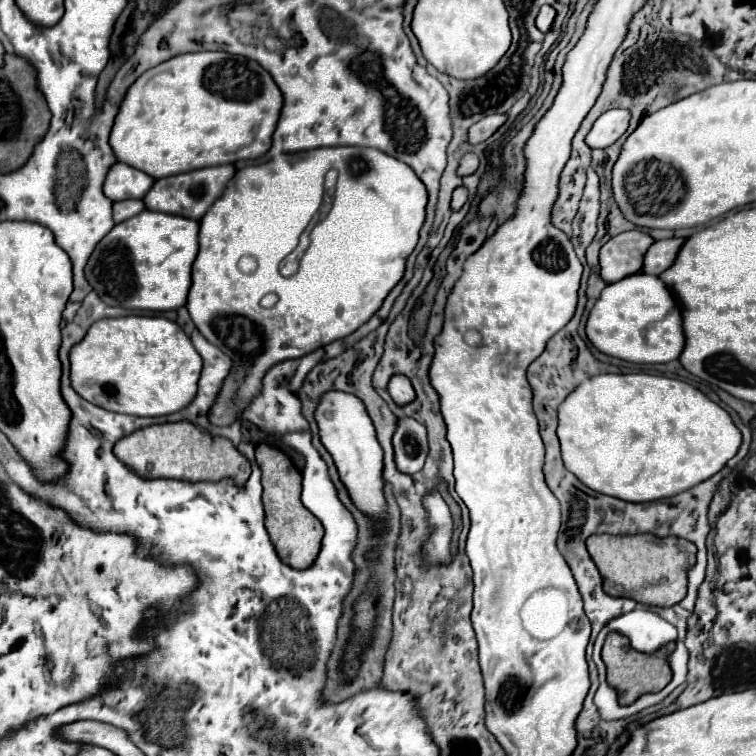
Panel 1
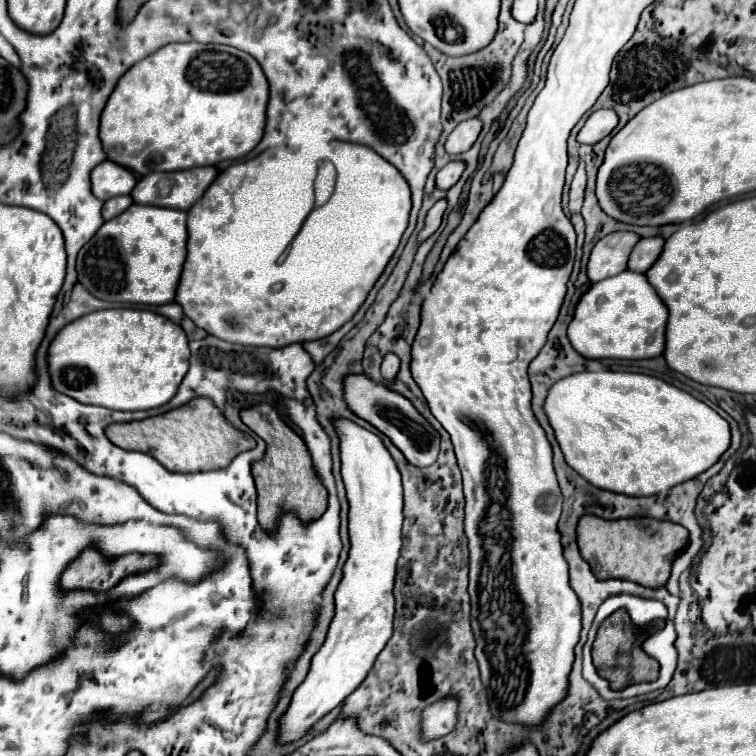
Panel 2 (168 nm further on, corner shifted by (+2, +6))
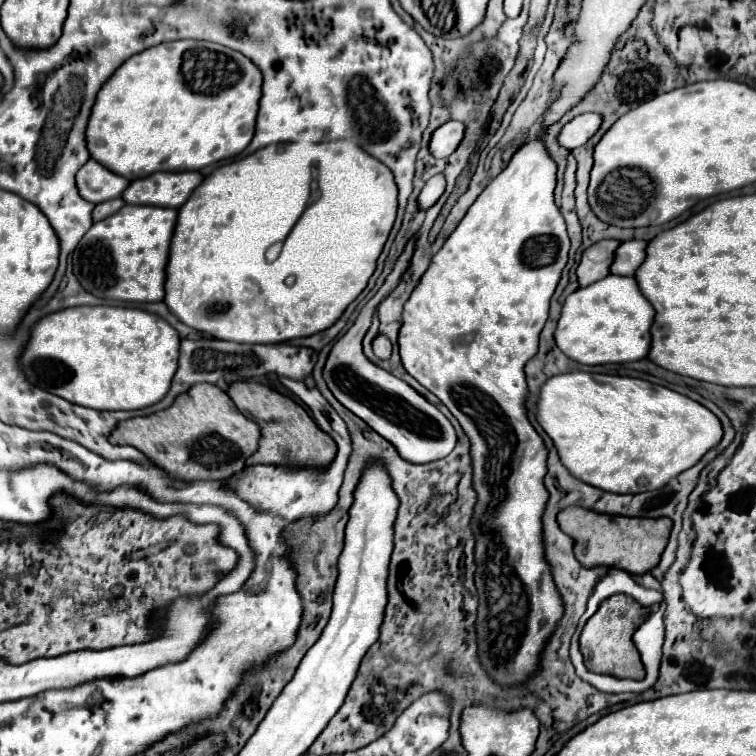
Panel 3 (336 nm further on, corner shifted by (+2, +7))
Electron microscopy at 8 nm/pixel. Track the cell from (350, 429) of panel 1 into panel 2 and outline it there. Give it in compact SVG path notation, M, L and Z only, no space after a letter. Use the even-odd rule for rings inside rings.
M336 421L342 453L342 479L348 495L350 551L342 569L342 581L334 593L334 619L324 645L310 661L304 681L296 687L288 709L278 719L278 743L286 745L304 737L326 713L338 707L368 675L376 655L392 637L394 575L400 557L402 529L402 479L396 461L382 439L360 425Z

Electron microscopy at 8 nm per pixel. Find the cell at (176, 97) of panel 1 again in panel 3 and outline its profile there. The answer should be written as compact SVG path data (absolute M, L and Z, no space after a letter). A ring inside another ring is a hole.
M202 40L164 42L128 58L102 86L86 128L88 150L94 160L128 180L144 178L160 170L200 170L218 160L238 156L250 144L260 96L262 72L244 54Z

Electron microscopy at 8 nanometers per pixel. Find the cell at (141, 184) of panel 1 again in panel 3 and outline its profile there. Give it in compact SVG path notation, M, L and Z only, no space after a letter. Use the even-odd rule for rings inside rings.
M88 160L78 170L76 184L80 196L84 196L92 204L100 204L112 198L120 198L130 182L124 180L124 176L116 176L114 172L108 172L108 168L104 168L100 162Z

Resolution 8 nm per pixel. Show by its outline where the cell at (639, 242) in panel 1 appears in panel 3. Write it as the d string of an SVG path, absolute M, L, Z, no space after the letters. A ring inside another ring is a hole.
M600 240L592 244L580 260L580 266L576 274L580 276L580 286L588 286L592 282L598 282L600 278L608 276L608 268L612 266L612 260L616 256L616 246L620 246L620 240Z

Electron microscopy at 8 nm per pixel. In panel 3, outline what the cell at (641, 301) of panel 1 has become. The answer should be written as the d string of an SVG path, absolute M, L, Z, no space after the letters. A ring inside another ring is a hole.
M608 274L586 288L578 288L566 298L554 338L558 348L580 364L594 366L634 362L648 356L654 314L656 312L652 312L652 306L644 300L634 278Z

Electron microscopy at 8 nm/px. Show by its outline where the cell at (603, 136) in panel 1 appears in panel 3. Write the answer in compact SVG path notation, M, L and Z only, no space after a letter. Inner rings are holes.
M580 114L572 122L568 122L560 132L560 144L568 150L574 150L586 144L600 128L602 116L600 114Z

